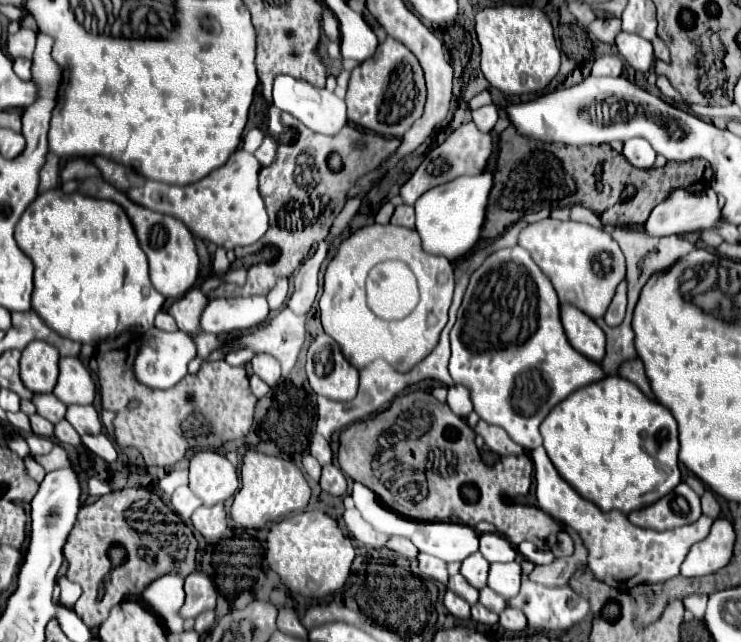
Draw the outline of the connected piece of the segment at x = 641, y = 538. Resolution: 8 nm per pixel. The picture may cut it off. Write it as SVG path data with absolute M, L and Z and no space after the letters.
M534 448L530 454L534 462L534 478L536 478L536 498L538 506L550 514L554 520L562 522L564 526L570 526L584 542L588 550L588 568L590 572L610 584L620 586L626 584L630 578L636 576L636 584L662 584L680 572L680 564L684 562L688 550L692 544L704 540L714 524L714 518L702 514L694 524L686 524L680 528L656 532L656 530L644 530L634 524L630 524L628 516L622 512L612 510L610 514L602 512L592 502L584 500L554 468L550 462L546 450Z

